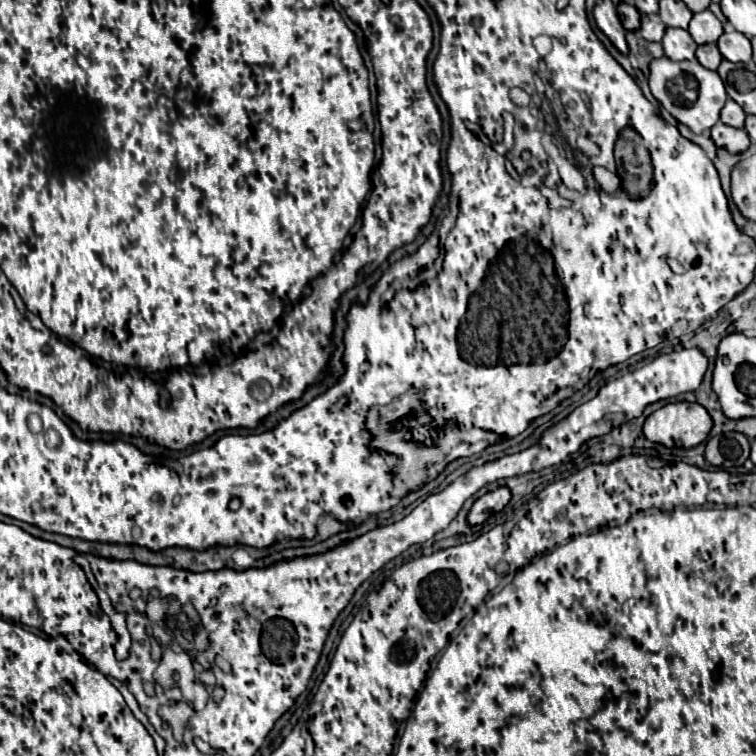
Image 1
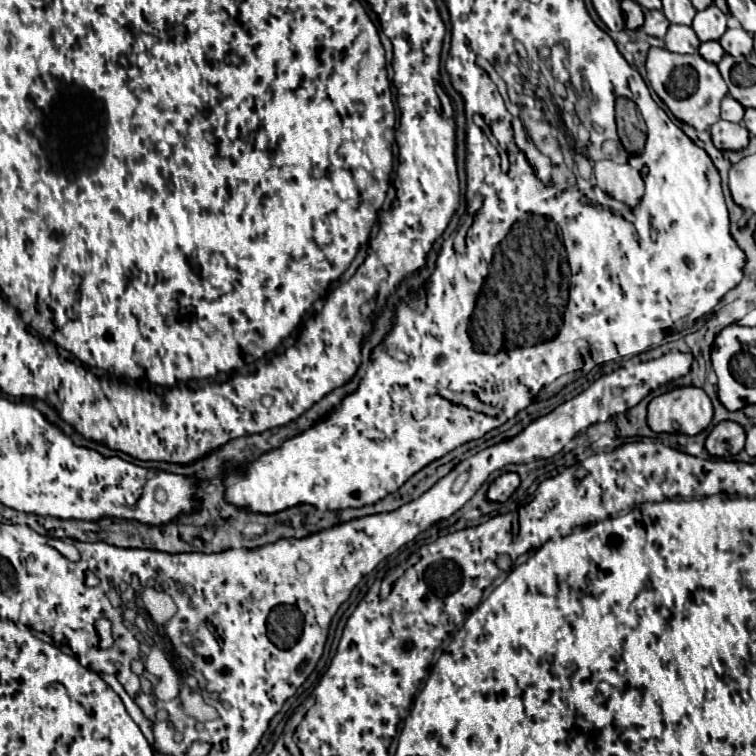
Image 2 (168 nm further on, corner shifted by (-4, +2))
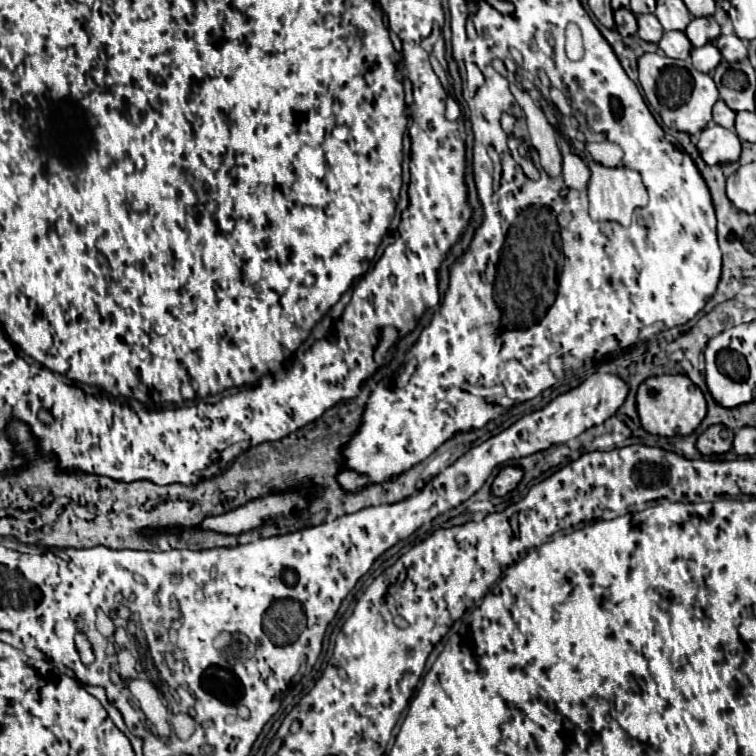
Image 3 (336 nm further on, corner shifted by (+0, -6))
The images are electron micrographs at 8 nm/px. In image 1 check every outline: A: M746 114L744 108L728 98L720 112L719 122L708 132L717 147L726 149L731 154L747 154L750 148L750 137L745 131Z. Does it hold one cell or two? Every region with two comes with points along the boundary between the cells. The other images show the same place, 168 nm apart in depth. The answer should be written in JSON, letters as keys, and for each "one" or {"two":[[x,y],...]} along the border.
{"A":{"two":[[720,121],[731,126],[743,128]]}}

